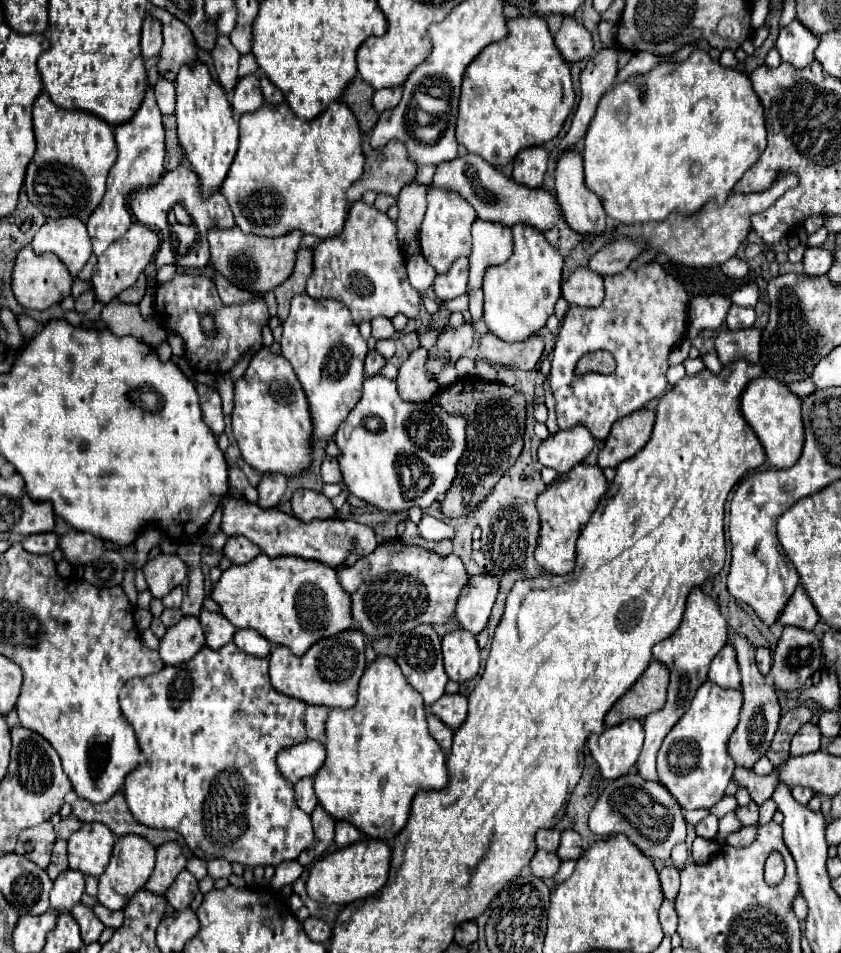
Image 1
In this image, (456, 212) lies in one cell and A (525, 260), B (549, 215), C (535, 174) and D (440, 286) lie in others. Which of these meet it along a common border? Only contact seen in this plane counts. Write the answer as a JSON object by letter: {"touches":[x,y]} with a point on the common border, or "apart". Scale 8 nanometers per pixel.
{"A":"apart","B":{"touches":[459,195]},"C":"apart","D":{"touches":[452,263]}}

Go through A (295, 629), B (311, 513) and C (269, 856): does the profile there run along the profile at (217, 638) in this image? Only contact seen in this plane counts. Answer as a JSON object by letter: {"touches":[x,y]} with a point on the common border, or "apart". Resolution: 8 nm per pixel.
{"A":{"touches":[228,620]},"B":"apart","C":{"touches":[219,648]}}

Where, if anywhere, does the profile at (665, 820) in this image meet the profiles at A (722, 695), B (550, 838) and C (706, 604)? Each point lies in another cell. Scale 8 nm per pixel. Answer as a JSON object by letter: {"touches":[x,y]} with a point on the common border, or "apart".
{"A":{"touches":[671,795]},"B":"apart","C":{"touches":[642,776]}}

